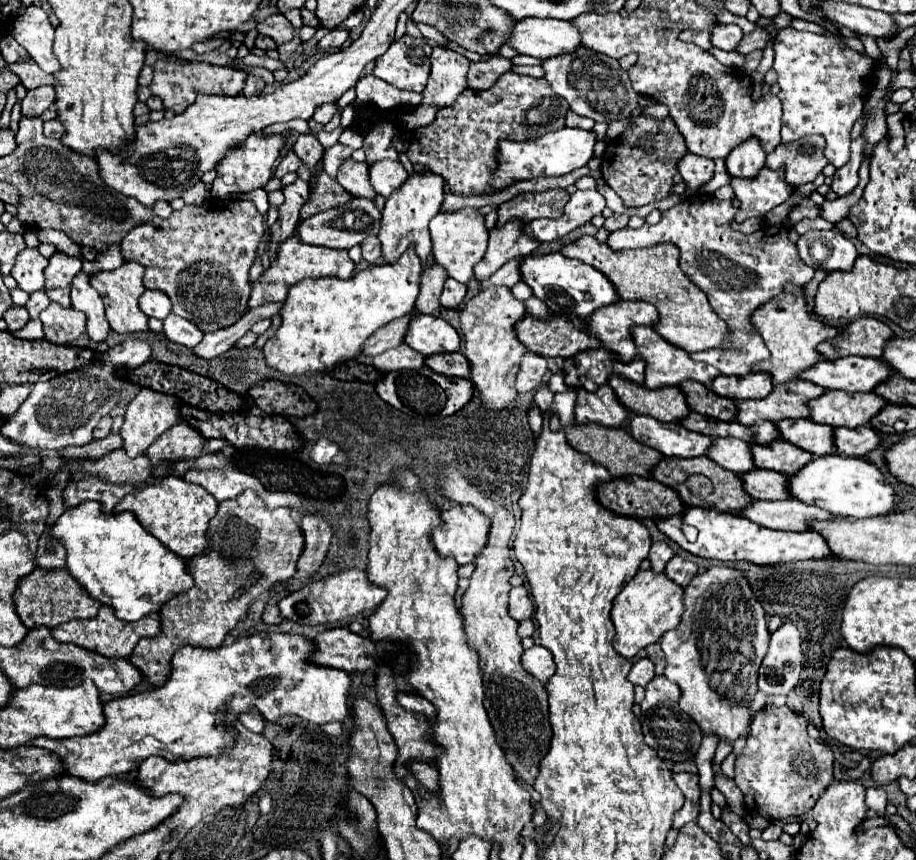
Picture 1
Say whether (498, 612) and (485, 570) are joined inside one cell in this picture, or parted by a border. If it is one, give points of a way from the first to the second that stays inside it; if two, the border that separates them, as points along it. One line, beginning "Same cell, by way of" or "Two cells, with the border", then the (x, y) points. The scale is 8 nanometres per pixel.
Same cell, by way of (487, 593)

